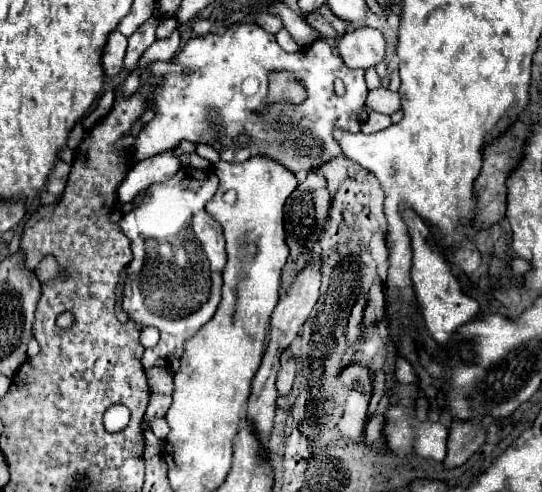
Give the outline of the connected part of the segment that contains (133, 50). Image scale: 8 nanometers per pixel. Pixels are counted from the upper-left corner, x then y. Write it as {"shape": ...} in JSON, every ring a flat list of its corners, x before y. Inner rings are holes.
{"shape":[[151,17,128,38,128,47,123,64,126,71,132,72,137,68,137,63,141,55,156,40,155,33,157,27,158,20]]}

